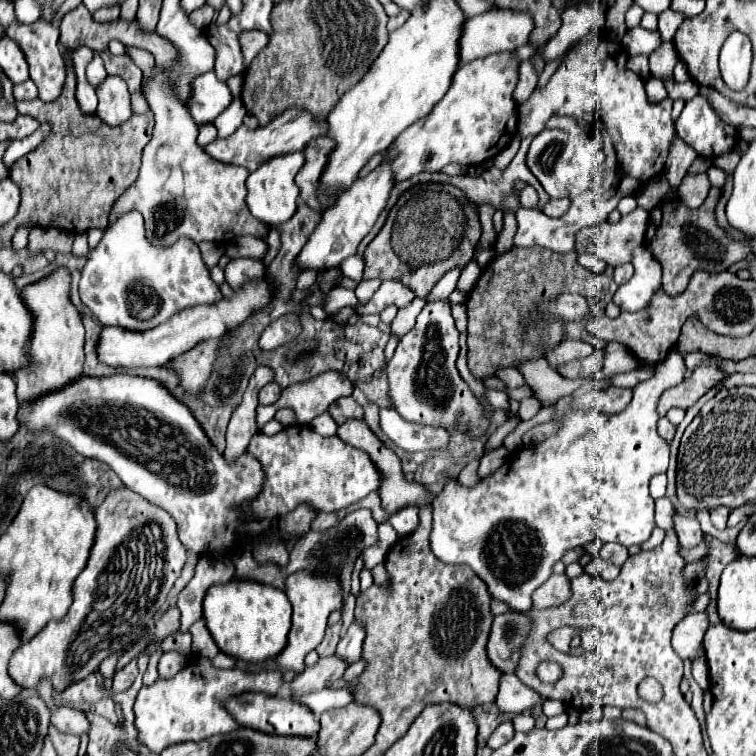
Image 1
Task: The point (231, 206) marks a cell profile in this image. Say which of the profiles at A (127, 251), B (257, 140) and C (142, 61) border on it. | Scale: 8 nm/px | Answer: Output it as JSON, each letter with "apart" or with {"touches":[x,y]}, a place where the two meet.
{"A":{"touches":[145,230]},"B":{"touches":[225,162]},"C":{"touches":[151,72]}}

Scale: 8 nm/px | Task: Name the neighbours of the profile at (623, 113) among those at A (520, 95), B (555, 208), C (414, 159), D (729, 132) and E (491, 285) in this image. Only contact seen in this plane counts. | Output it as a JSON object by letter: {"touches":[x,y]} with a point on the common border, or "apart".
{"A":{"touches":[528,97]},"B":{"touches":[556,217]},"C":{"touches":[519,119]},"D":{"touches":[674,128]},"E":{"touches":[544,248]}}

